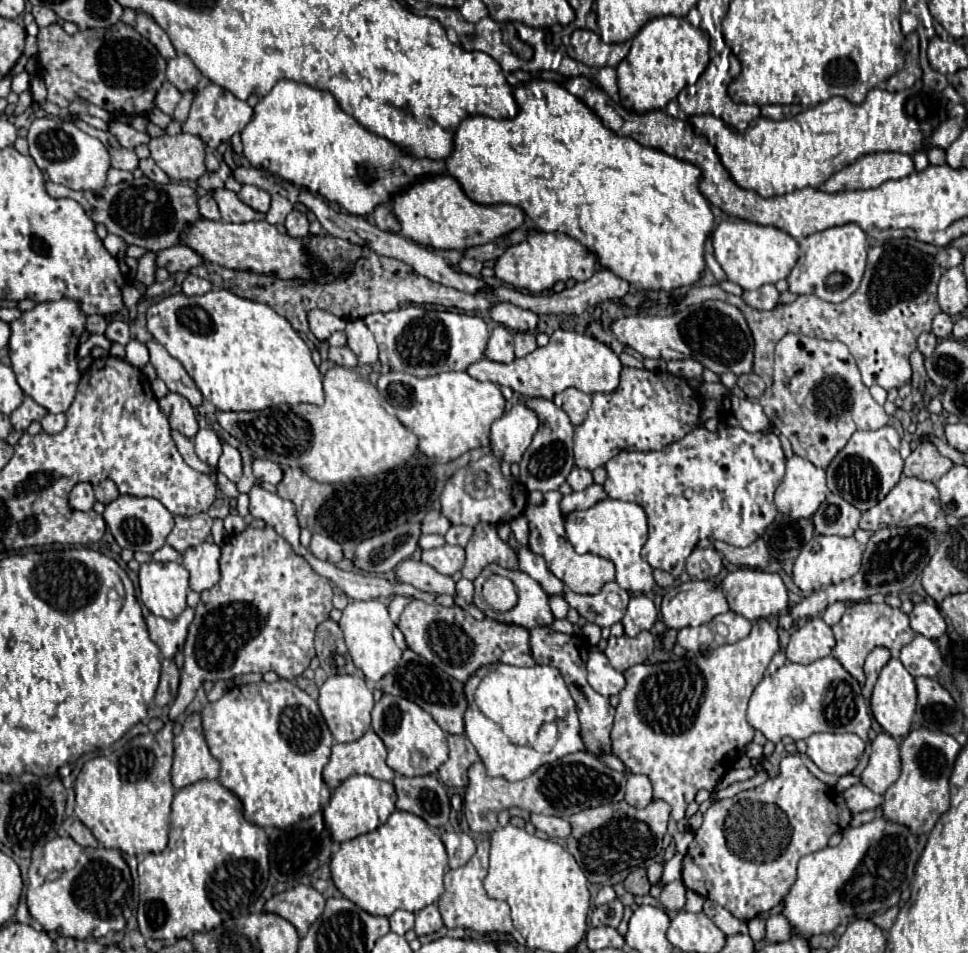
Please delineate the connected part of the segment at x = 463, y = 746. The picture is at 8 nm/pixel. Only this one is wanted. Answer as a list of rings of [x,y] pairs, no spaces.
[[[449,733],[447,743],[449,743],[449,759],[439,767],[439,777],[447,787],[465,787],[467,769],[471,763],[479,759],[479,755],[465,735]]]

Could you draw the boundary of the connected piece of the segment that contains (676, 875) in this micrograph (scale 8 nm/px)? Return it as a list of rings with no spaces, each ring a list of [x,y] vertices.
[[[675,853],[675,855],[665,863],[665,871],[663,871],[663,877],[661,877],[659,885],[667,885],[667,883],[671,883],[671,881],[675,881],[675,879],[681,879],[681,867],[683,867],[681,863],[683,863],[683,855]]]

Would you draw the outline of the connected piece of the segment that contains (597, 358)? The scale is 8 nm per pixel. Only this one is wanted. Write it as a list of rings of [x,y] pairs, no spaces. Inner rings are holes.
[[[557,329],[551,335],[547,347],[537,347],[533,353],[515,359],[511,365],[495,363],[483,357],[481,361],[473,363],[467,369],[467,373],[479,381],[489,379],[495,385],[507,385],[523,397],[553,399],[567,387],[575,387],[583,393],[613,393],[619,387],[621,361],[605,343],[597,341],[595,337],[585,337],[581,333]]]

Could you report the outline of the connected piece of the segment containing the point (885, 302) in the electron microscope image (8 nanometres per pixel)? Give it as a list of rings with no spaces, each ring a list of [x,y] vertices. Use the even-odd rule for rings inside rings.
[[[891,239],[879,247],[869,249],[867,271],[859,289],[839,305],[823,301],[815,295],[799,295],[789,305],[777,305],[771,311],[755,311],[747,307],[741,297],[725,293],[719,285],[711,285],[689,289],[679,305],[673,307],[673,311],[683,309],[685,305],[703,303],[707,299],[719,299],[739,307],[755,339],[753,373],[763,377],[767,385],[771,385],[773,377],[773,353],[777,341],[785,333],[799,333],[807,337],[845,343],[849,347],[849,353],[857,361],[863,383],[867,387],[881,385],[889,391],[893,387],[899,389],[911,381],[909,355],[917,349],[919,333],[931,331],[931,321],[941,311],[939,305],[935,305],[935,289],[939,277],[941,267],[937,265],[933,255],[923,253],[901,239]]]

